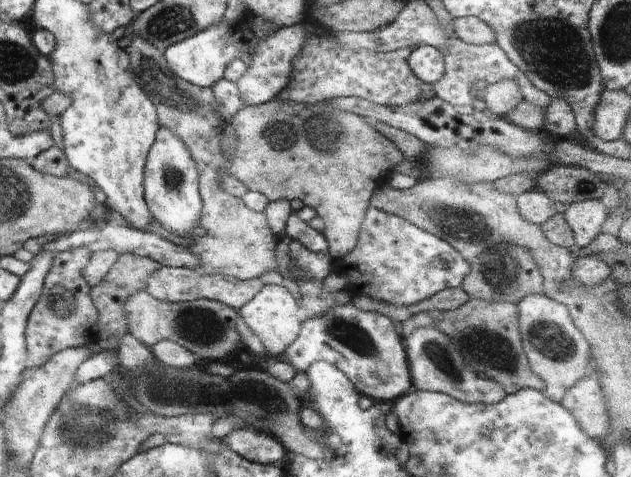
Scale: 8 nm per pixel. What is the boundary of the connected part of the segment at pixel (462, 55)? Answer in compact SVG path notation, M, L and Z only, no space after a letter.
M459 38L447 41L447 43L449 43L447 47L441 47L440 49L445 59L445 73L443 73L443 77L439 81L432 84L432 87L433 91L435 91L435 96L443 99L443 101L447 101L457 112L472 114L472 100L477 94L473 89L473 85L477 81L493 84L503 81L503 79L513 79L513 81L516 81L523 93L523 100L533 103L533 105L539 105L539 107L547 110L552 97L548 93L537 89L523 71L515 67L514 63L511 63L505 51L497 43L487 45L466 44Z

